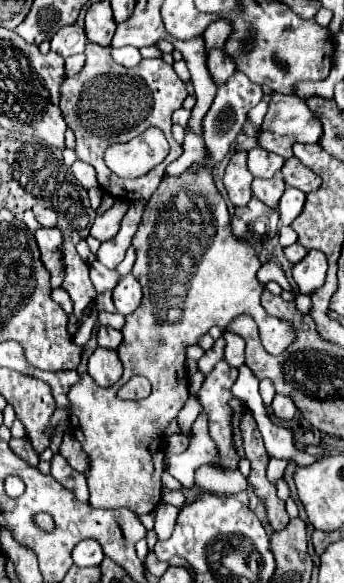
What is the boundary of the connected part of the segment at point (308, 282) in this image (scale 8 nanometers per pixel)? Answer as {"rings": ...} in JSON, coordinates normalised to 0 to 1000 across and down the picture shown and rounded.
{"rings":[[[904,429],[869,453],[852,456],[852,477],[875,497],[875,504],[904,508],[945,484],[951,470],[951,443],[927,429]]]}

